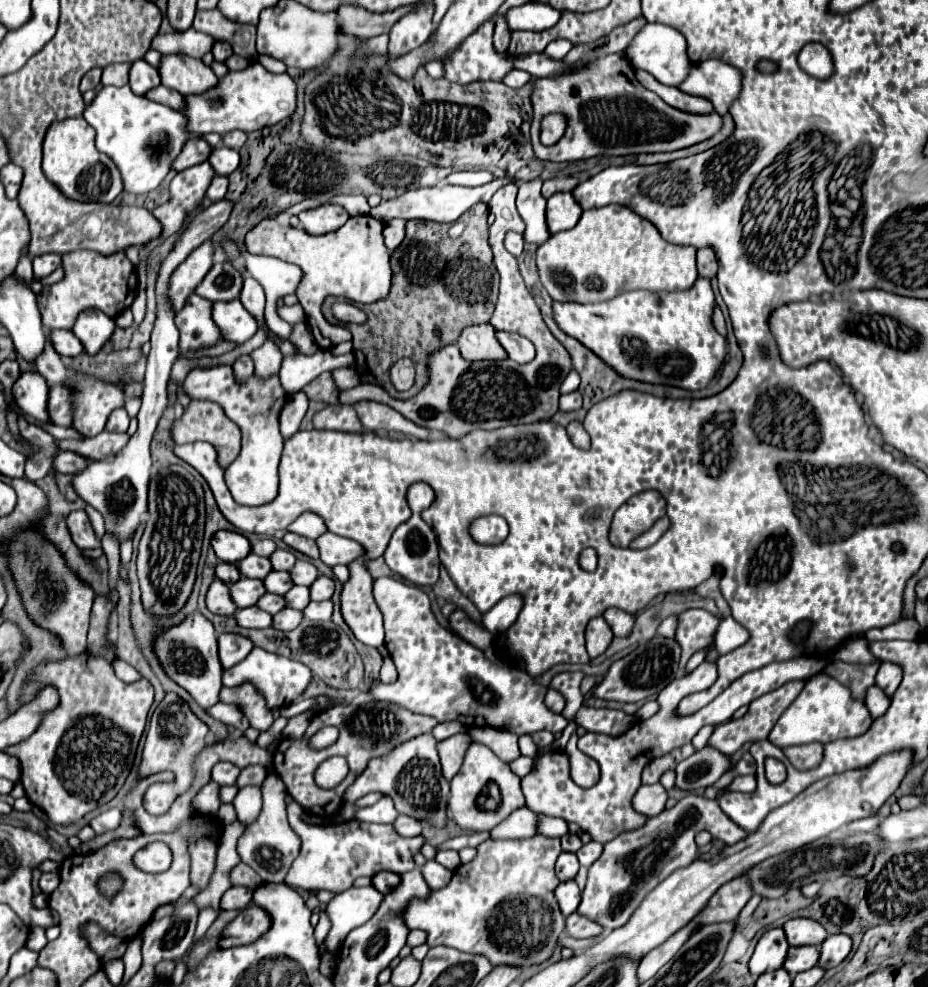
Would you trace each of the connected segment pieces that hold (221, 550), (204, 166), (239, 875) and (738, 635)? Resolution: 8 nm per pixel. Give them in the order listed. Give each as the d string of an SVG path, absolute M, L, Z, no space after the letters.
M219 530L213 540L211 540L211 546L217 554L219 560L223 562L239 562L243 560L245 556L251 554L251 544L249 540L239 534L239 532L229 532L229 530Z
M201 162L193 168L177 172L171 180L171 196L165 204L153 210L153 216L163 224L163 236L167 238L183 228L185 218L197 210L197 206L205 200L207 188L215 172L209 162Z
M247 864L235 866L231 870L229 878L231 878L231 884L233 886L245 886L245 888L251 888L251 890L255 890L255 888L259 888L263 884L263 880Z
M727 616L727 618L721 620L721 624L717 628L715 650L717 650L717 654L723 656L723 654L735 650L737 646L745 644L747 638L749 638L749 632L741 624L737 624L731 616Z

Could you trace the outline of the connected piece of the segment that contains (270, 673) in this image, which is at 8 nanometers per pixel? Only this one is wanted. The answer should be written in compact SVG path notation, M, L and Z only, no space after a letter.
M253 648L245 660L241 660L233 668L225 670L225 674L223 674L223 684L225 686L237 686L237 684L241 684L245 680L253 682L261 690L261 694L265 696L269 708L275 708L275 706L293 704L301 696L301 692L307 688L307 684L311 680L311 672L301 662L289 660L289 658L273 654L273 652L267 652L263 648Z

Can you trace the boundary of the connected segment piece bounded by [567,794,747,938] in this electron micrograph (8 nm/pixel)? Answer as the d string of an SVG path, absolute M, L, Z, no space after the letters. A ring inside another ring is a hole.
M687 794L687 798L681 798L671 810L663 810L659 816L653 816L649 824L645 824L645 828L639 828L637 832L625 832L625 836L617 836L617 840L605 844L603 854L589 868L583 900L577 908L581 916L577 912L567 916L569 936L591 938L601 934L599 926L611 932L613 928L625 924L625 920L629 920L629 916L633 914L633 908L637 908L637 904L661 880L665 880L665 876L681 866L689 866L697 858L695 834L701 830L709 830L715 838L723 840L729 846L747 838L747 832L723 814L717 800L709 800L699 794ZM637 864L647 864L647 884L643 884L643 870L637 870ZM583 916L597 922L599 926L585 920Z

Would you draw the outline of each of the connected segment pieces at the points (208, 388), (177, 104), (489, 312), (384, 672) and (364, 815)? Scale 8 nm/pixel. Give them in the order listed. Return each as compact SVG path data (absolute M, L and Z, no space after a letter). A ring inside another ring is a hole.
M217 366L205 370L197 368L185 378L183 390L191 400L211 400L219 404L227 418L231 418L243 432L241 452L225 470L225 482L235 502L243 506L261 506L273 500L273 496L277 496L277 464L283 448L283 436L279 432L279 412L287 400L279 378L273 376L267 380L259 380L253 376L247 382L237 384L231 366Z
M165 86L153 88L153 92L149 92L147 98L153 100L153 102L159 102L159 104L165 104L165 106L169 106L173 110L179 110L179 112L185 108L185 96L181 96L179 92L173 92L173 90L165 88Z
M475 204L463 216L467 228L457 240L451 240L447 234L451 224L431 220L407 222L405 240L393 250L393 288L385 300L363 306L367 322L357 324L357 334L353 336L353 354L361 382L375 382L393 398L413 398L429 382L429 356L441 346L455 344L461 328L491 320L499 294L499 274L489 246L487 216L489 206ZM435 328L441 328L441 338L435 338ZM399 358L411 358L417 368L415 384L407 392L395 390L389 378L389 370Z
M387 656L387 658L383 660L383 668L381 668L381 682L391 684L391 682L395 682L395 680L397 680L397 670L395 670L393 660Z
M381 796L381 800L373 806L365 806L365 808L357 808L353 820L359 822L377 822L377 824L391 824L395 822L395 818L399 816L393 800L389 796Z

